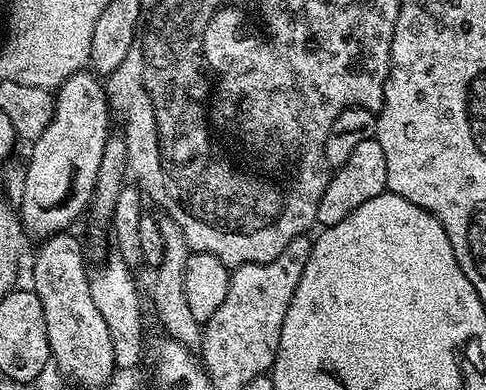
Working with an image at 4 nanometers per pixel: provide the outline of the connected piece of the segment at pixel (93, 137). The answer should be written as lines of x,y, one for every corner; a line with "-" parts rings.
92,71
71,74
71,78
56,89
55,99
55,114
47,130
32,141
25,181
21,184
21,223
26,233
36,238
72,229
72,224
84,212
86,215
93,203
95,178
99,174
99,162
103,162
103,146
111,135
105,86

